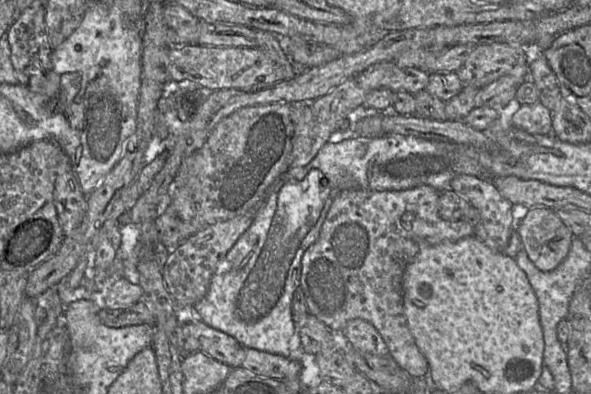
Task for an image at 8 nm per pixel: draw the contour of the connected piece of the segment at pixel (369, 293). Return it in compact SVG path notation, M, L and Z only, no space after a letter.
M429 185L400 191L343 190L333 200L318 238L306 249L301 260L299 287L304 293L308 313L333 332L342 332L346 324L355 318L371 323L381 335L394 361L415 378L427 377L429 366L415 343L404 312L404 271L419 251L419 240L429 244L457 241L473 235L474 231L474 227L462 219L448 221L440 217L440 192Z

